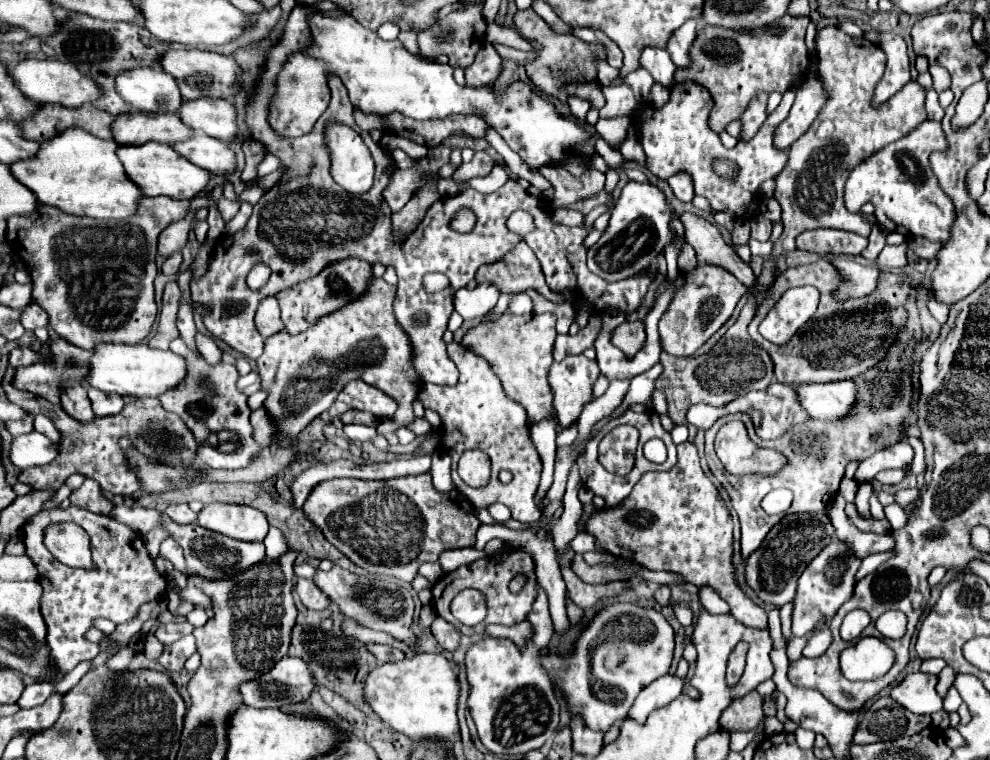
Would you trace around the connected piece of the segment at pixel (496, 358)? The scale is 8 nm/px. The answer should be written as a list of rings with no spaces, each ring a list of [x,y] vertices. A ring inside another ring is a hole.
[[[504,314],[500,320],[484,324],[480,322],[474,326],[464,340],[460,342],[464,348],[472,350],[474,354],[486,358],[498,378],[502,380],[502,386],[508,394],[508,398],[522,404],[528,412],[530,424],[538,424],[540,420],[550,416],[552,410],[552,392],[548,386],[548,368],[552,364],[552,346],[556,340],[556,316],[552,314]]]

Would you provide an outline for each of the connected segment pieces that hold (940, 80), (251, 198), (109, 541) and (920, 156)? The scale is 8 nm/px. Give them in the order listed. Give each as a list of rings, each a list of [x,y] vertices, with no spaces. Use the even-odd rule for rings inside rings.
[[[934,66],[934,68],[930,68],[930,74],[932,74],[932,78],[934,78],[932,88],[934,88],[938,94],[950,88],[950,74],[948,74],[944,68]]]
[[[252,186],[252,188],[246,188],[242,194],[240,194],[240,200],[248,200],[250,204],[256,204],[262,196],[264,196],[264,188],[260,188],[260,186]]]
[[[78,506],[38,512],[24,524],[24,544],[26,554],[38,566],[38,580],[44,588],[42,616],[48,628],[50,660],[56,664],[54,680],[62,680],[62,676],[66,676],[78,662],[84,662],[98,654],[98,644],[92,644],[84,638],[86,630],[92,628],[94,618],[110,618],[116,624],[130,622],[138,614],[138,608],[152,598],[148,592],[154,590],[154,594],[162,594],[162,582],[166,582],[166,578],[156,570],[156,564],[150,558],[140,534],[110,516],[94,514]],[[54,522],[76,522],[88,532],[94,568],[88,570],[64,566],[48,552],[44,546],[44,528]]]
[[[926,120],[910,136],[888,144],[860,166],[856,166],[846,182],[846,208],[858,212],[866,202],[876,206],[876,222],[886,232],[898,232],[902,236],[922,236],[932,242],[950,240],[950,230],[958,212],[952,198],[940,188],[932,168],[930,154],[946,148],[946,136],[938,122]]]

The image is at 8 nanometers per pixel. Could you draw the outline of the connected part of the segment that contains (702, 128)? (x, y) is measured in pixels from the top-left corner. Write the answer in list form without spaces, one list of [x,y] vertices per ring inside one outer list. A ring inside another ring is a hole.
[[[680,82],[672,88],[672,96],[664,108],[644,108],[636,116],[636,124],[640,124],[640,142],[646,152],[646,168],[658,178],[670,178],[676,172],[688,172],[694,178],[696,194],[704,196],[716,212],[728,212],[736,220],[748,214],[748,206],[760,198],[762,182],[776,178],[786,162],[788,150],[780,150],[774,146],[774,132],[782,120],[786,120],[790,108],[794,104],[794,88],[788,90],[780,102],[780,106],[766,118],[754,138],[740,140],[734,148],[724,148],[718,134],[708,128],[708,114],[712,110],[710,92],[698,82]],[[714,158],[728,158],[738,164],[738,178],[734,182],[722,180],[712,172]]]

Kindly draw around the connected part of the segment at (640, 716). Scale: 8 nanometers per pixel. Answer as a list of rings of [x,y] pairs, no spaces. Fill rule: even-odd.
[[[666,674],[662,678],[658,678],[656,682],[652,682],[650,686],[646,686],[640,696],[636,698],[634,706],[630,708],[630,718],[638,720],[638,722],[644,722],[644,718],[660,708],[660,706],[666,706],[668,702],[672,702],[674,698],[678,698],[682,694],[682,688],[686,684],[686,678],[678,678],[674,674]]]

